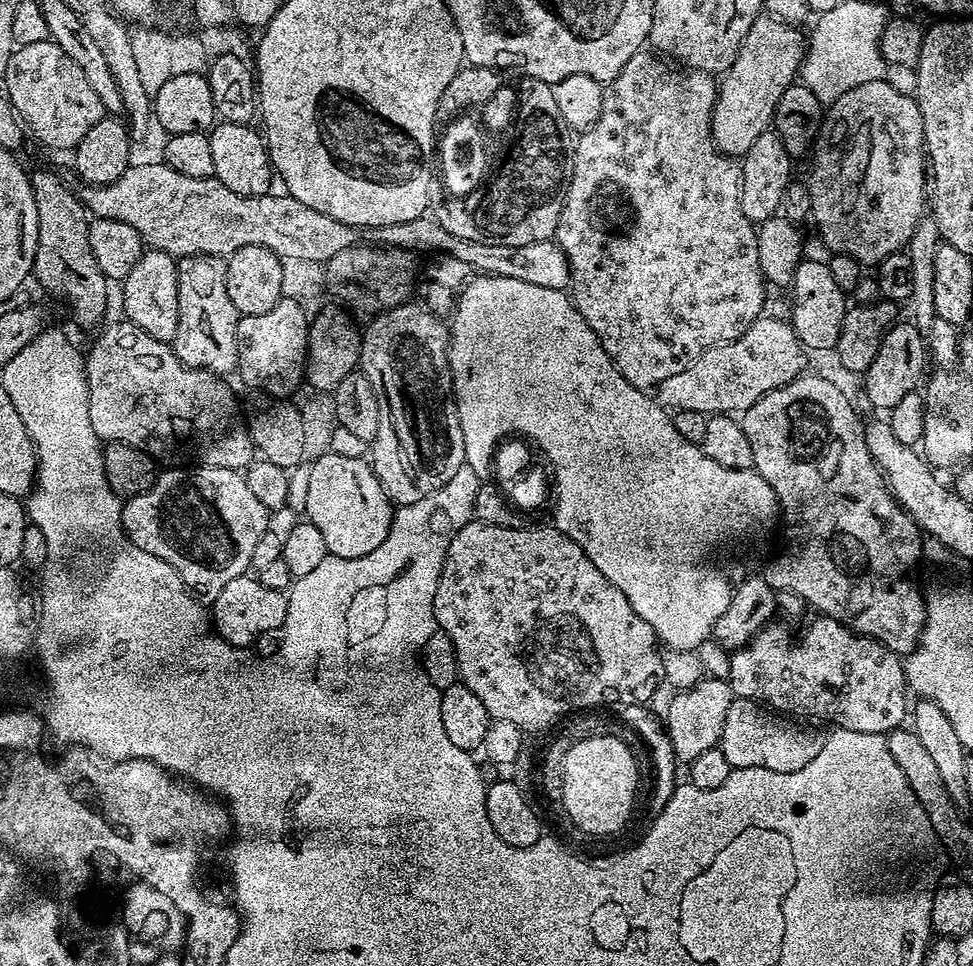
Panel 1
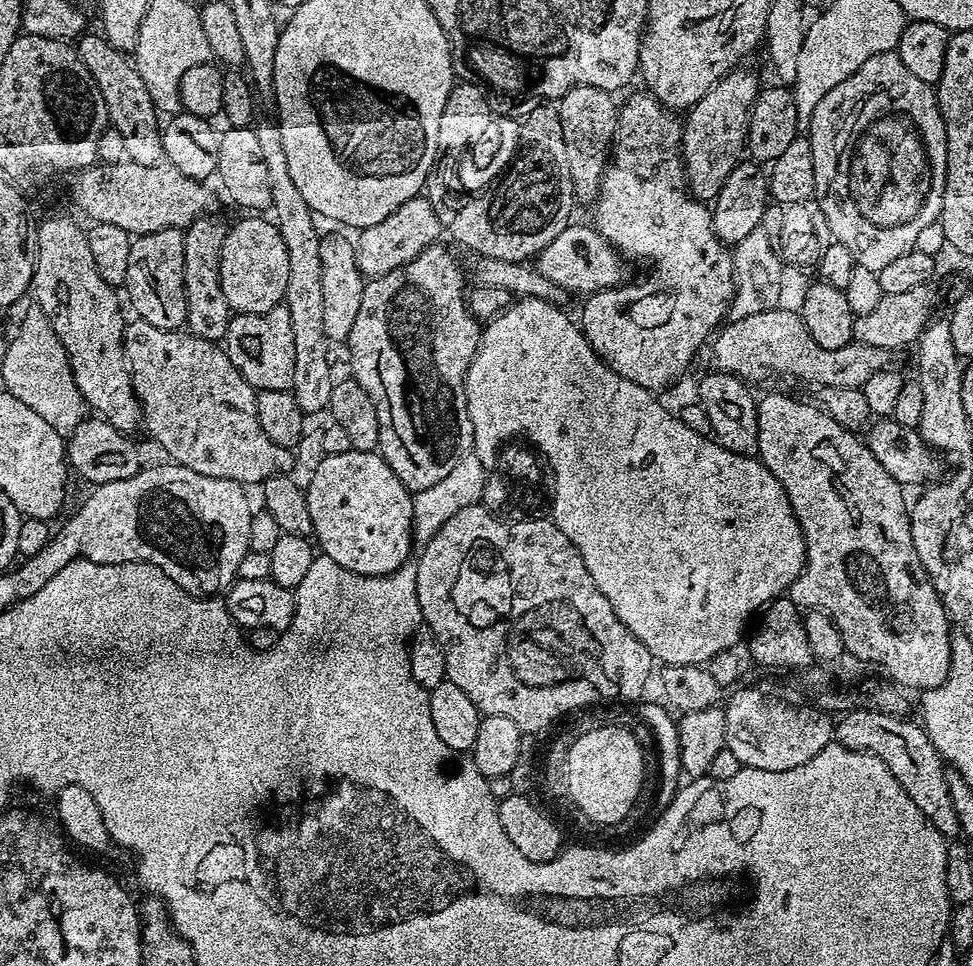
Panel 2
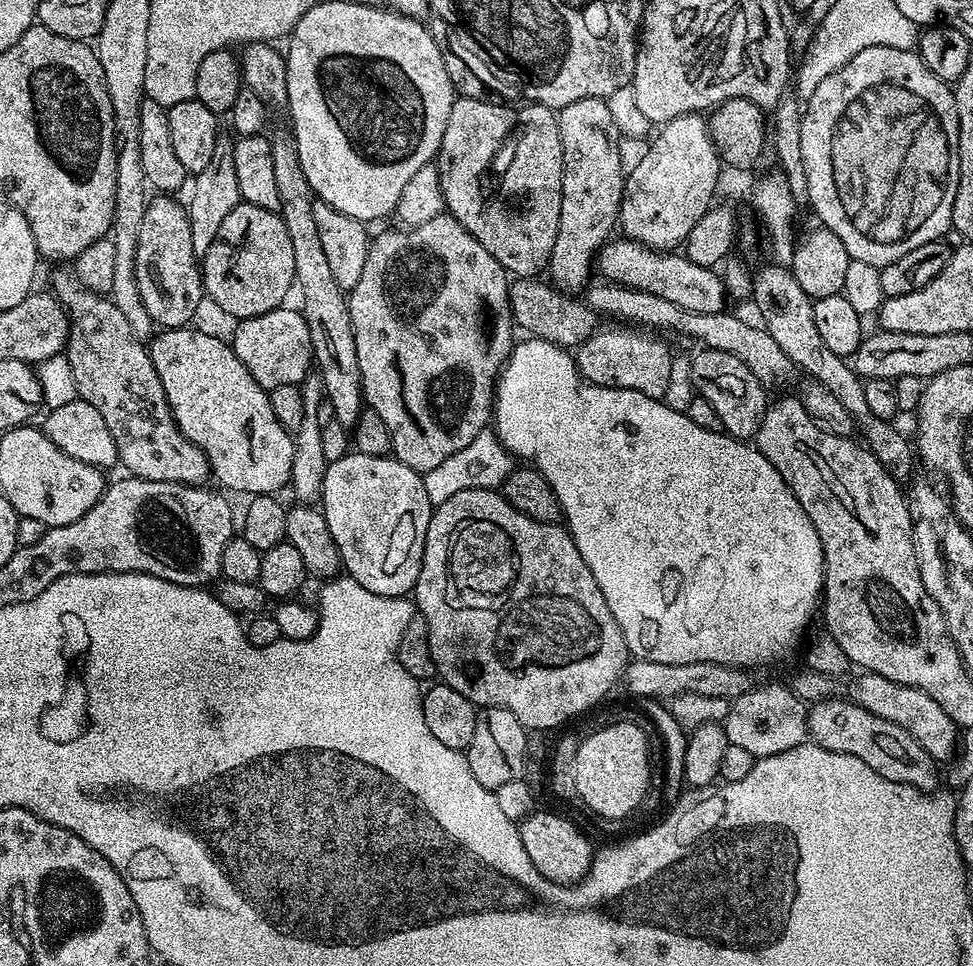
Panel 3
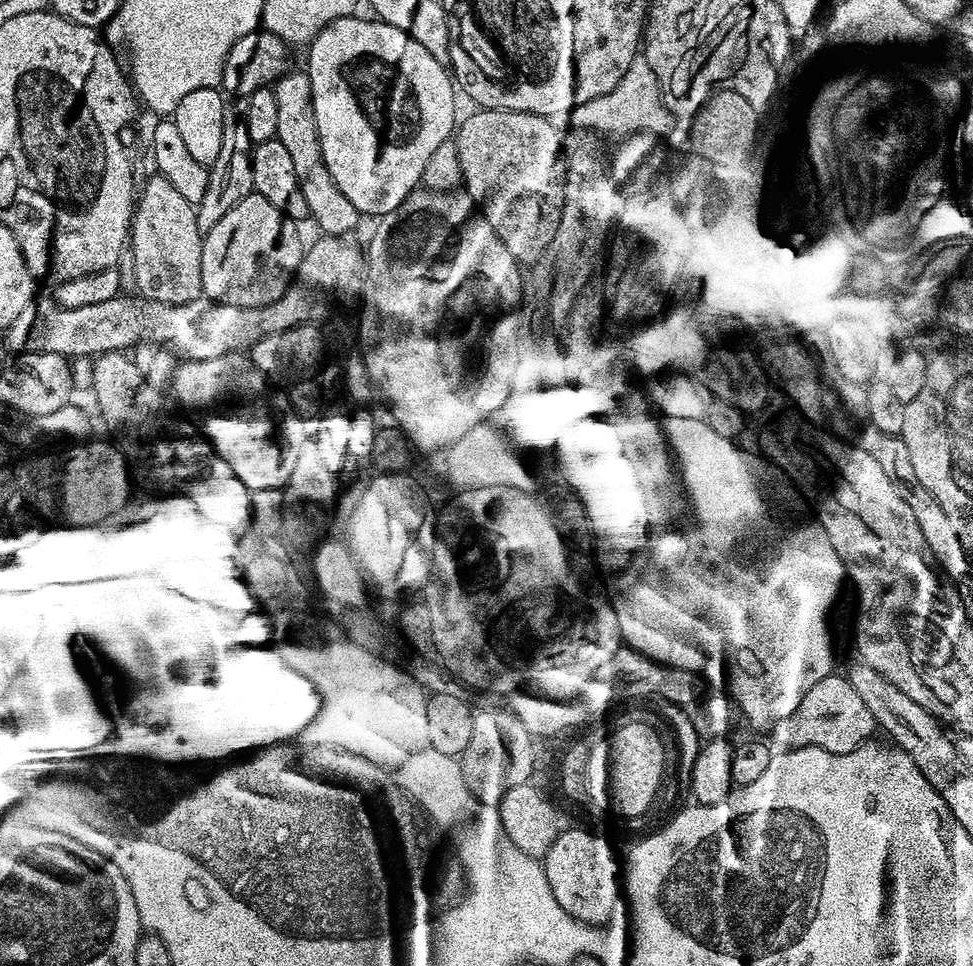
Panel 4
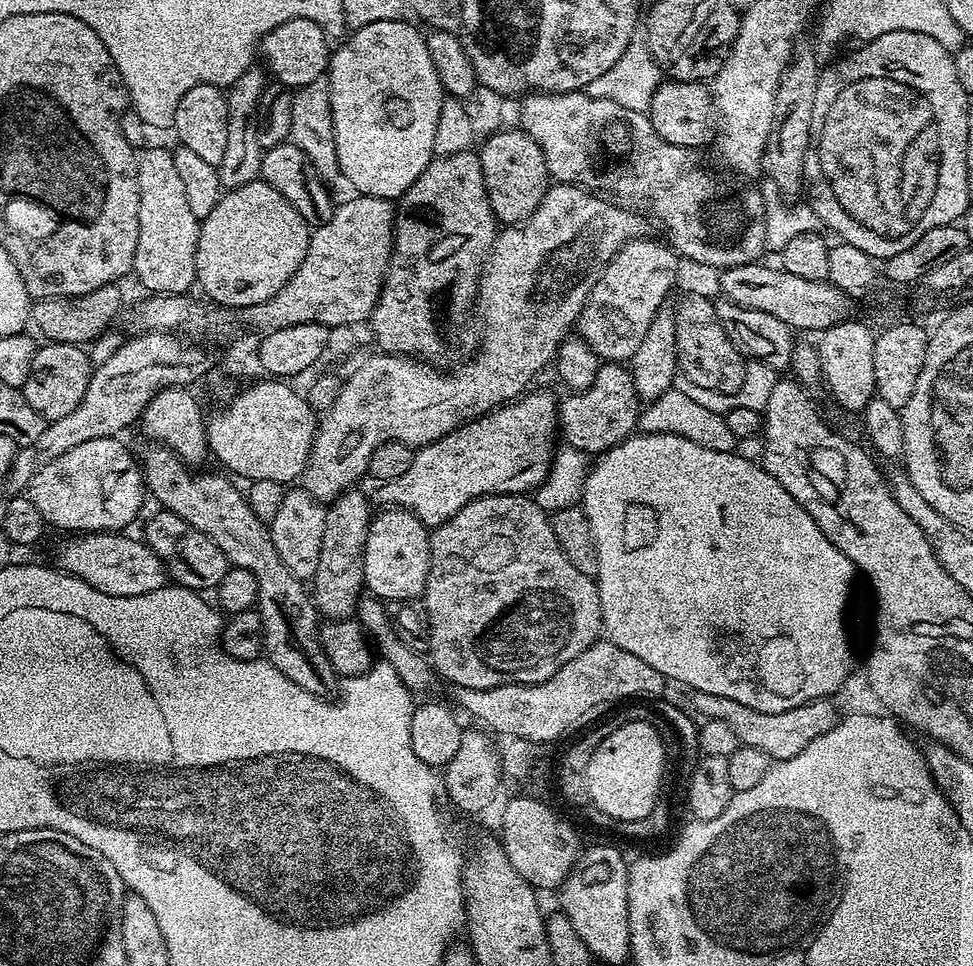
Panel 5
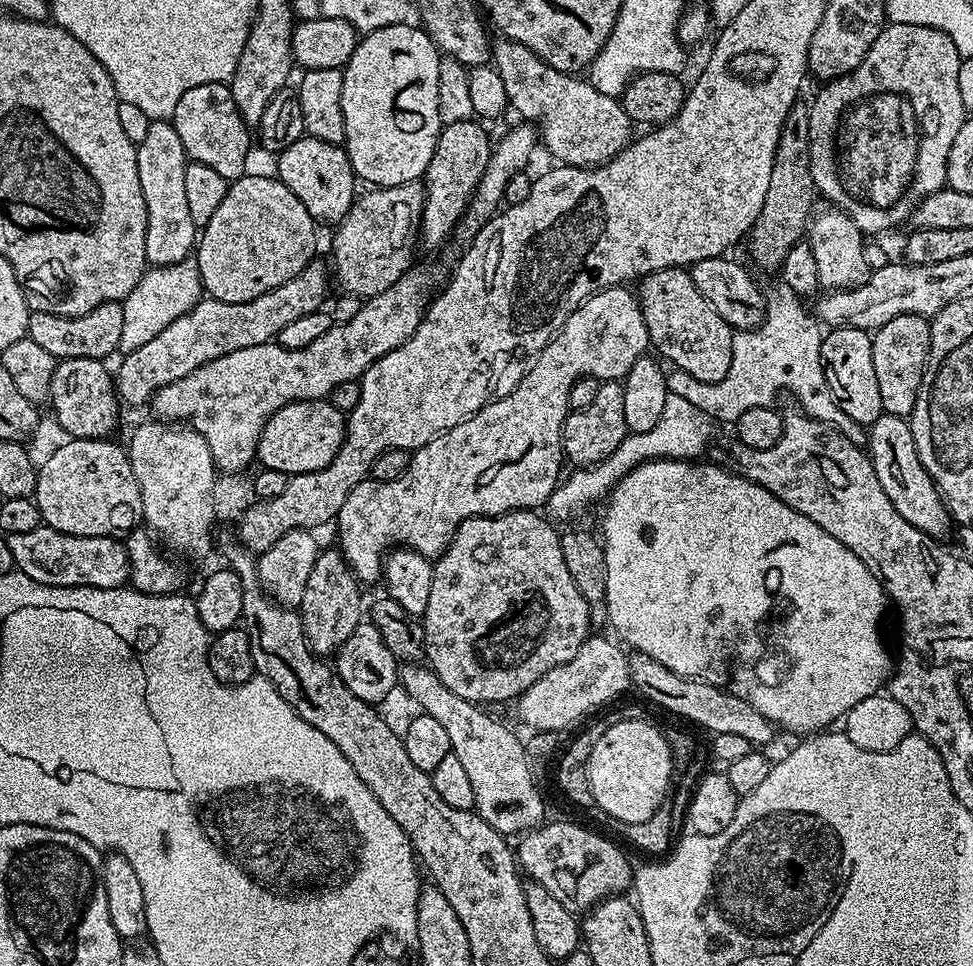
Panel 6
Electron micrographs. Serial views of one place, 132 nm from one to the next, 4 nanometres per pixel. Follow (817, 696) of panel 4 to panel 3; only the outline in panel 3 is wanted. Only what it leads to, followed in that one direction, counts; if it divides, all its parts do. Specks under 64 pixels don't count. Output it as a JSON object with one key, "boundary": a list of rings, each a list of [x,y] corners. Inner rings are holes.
{"boundary":[[[847,698],[821,700],[819,704],[811,705],[808,735],[826,750],[862,758],[870,770],[882,774],[882,778],[890,778],[890,782],[914,786],[919,792],[929,794],[937,791],[937,761],[932,760],[930,754],[926,754],[926,750],[922,750],[922,746],[918,746],[906,730],[902,730],[902,726],[894,726],[894,722],[886,722],[886,718],[870,714],[870,710],[862,710],[862,706],[853,704]]]}

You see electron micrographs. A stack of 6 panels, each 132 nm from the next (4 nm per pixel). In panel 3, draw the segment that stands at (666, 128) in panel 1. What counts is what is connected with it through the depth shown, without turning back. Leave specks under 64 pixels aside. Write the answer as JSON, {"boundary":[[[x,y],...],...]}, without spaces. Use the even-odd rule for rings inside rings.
{"boundary":[[[628,326],[618,327],[622,328],[601,327],[585,344],[575,349],[576,369],[587,383],[638,390],[647,396],[662,398],[670,383],[673,349],[668,349],[667,342],[659,340],[660,336],[651,331],[633,330]]]}

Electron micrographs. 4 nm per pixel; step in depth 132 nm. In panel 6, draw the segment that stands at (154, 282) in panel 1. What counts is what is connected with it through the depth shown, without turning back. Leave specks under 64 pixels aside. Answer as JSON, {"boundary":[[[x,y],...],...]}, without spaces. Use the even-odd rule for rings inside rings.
{"boundary":[[[153,120],[146,138],[136,145],[138,182],[142,182],[142,198],[146,198],[146,258],[158,268],[183,264],[193,255],[198,243],[198,225],[190,218],[186,202],[186,166],[190,163],[182,138],[171,122]]]}

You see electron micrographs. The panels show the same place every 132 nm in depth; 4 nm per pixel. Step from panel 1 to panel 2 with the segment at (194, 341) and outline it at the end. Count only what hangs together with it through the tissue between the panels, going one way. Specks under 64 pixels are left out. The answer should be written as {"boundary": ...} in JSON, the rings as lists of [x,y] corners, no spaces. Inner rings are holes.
{"boundary":[[[205,214],[183,229],[184,233],[184,265],[182,278],[186,286],[186,306],[188,307],[187,331],[193,336],[201,336],[213,342],[223,341],[228,332],[230,309],[226,302],[226,294],[222,294],[222,250],[226,242],[229,225],[219,224]]]}

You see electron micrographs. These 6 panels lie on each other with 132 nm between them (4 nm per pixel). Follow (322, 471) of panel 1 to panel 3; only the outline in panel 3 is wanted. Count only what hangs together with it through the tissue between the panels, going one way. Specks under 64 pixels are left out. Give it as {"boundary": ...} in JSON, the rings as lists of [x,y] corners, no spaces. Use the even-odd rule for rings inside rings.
{"boundary":[[[355,450],[349,453],[349,456],[340,456],[337,460],[335,457],[329,463],[318,497],[326,526],[330,526],[330,534],[334,534],[334,542],[340,551],[343,571],[374,594],[408,596],[418,582],[426,530],[434,507],[426,494],[424,477],[391,455],[371,456]]]}

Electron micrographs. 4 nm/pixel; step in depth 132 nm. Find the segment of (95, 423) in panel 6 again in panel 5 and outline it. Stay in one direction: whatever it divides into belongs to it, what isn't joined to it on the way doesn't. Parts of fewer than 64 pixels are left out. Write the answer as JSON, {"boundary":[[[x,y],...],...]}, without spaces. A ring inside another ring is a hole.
{"boundary":[[[41,343],[34,354],[34,362],[30,364],[30,376],[22,389],[26,402],[30,402],[30,406],[34,406],[45,421],[66,418],[66,414],[70,414],[70,410],[82,402],[82,394],[86,394],[93,367],[87,351],[79,344]]]}

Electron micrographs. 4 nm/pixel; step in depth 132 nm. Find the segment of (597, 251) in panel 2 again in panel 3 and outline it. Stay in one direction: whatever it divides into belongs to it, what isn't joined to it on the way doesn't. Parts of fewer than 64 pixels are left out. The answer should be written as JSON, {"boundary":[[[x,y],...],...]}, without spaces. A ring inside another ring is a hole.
{"boundary":[[[627,238],[609,239],[598,253],[598,272],[605,281],[622,287],[648,291],[669,302],[674,302],[682,310],[698,314],[718,314],[725,311],[726,289],[723,279],[715,267],[689,260],[687,255],[672,250],[647,248],[636,240]]]}

